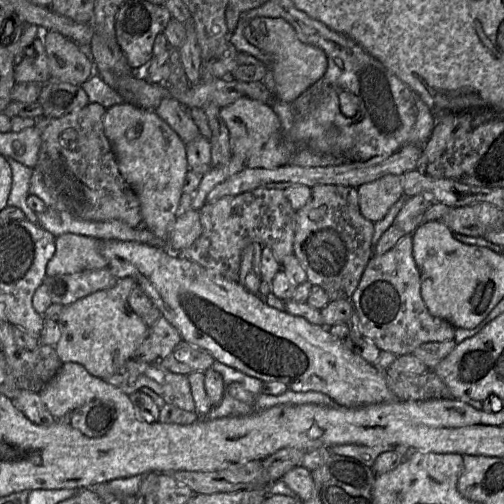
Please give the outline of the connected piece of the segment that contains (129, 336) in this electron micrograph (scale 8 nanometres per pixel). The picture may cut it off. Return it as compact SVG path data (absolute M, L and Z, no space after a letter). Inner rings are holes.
M133 278L120 279L114 287L93 293L63 309L57 320L60 339L55 346L55 351L62 363L81 364L93 376L107 379L131 359L133 353L148 336L149 330L144 321L131 310L127 302L129 293L135 287L137 287L137 282Z

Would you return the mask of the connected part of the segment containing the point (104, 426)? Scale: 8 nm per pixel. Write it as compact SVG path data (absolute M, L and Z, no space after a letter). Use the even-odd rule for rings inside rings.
M94 399L72 410L69 424L84 435L97 438L112 428L116 418L116 408L111 401Z

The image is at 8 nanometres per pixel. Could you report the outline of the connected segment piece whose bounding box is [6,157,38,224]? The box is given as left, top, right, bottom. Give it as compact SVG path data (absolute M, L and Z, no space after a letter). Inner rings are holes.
M10 157L6 158L6 160L9 163L12 172L11 191L7 199L7 205L8 207L17 207L21 209L25 214L26 220L38 224L37 214L26 204L33 169Z

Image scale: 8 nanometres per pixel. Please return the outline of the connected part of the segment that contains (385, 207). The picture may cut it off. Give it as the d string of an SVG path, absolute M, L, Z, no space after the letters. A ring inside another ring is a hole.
M387 175L363 184L358 188L358 196L362 215L376 223L404 196L400 175Z

